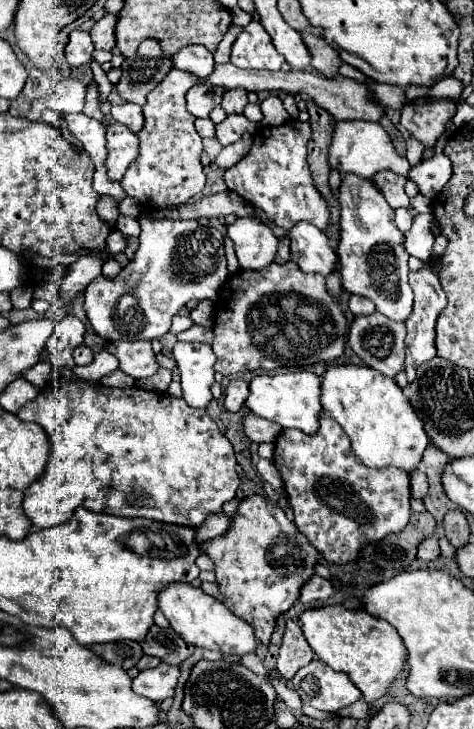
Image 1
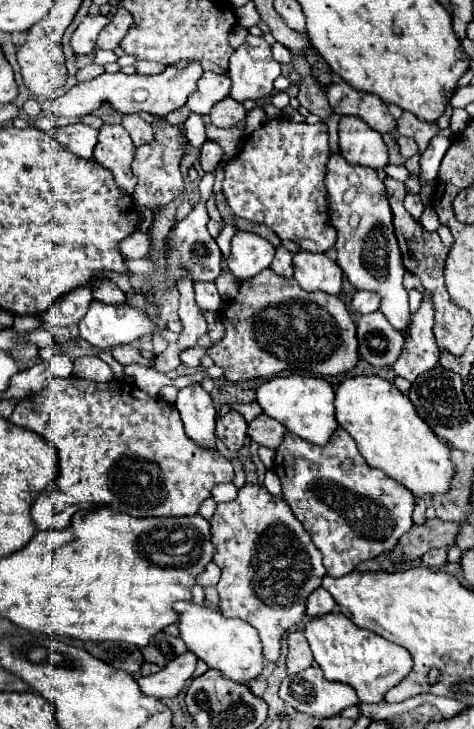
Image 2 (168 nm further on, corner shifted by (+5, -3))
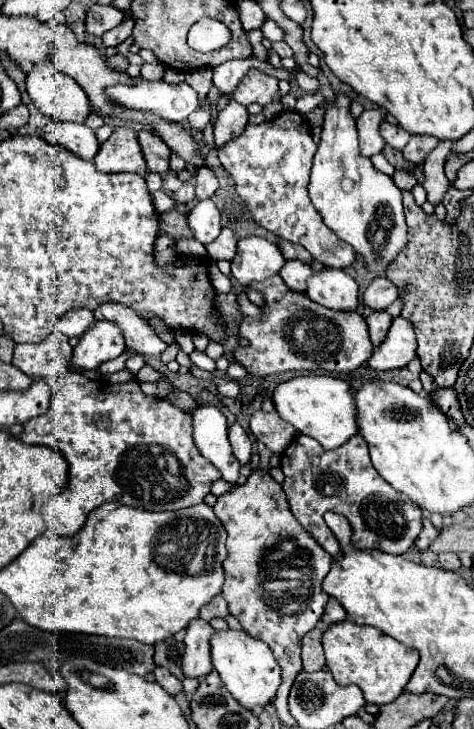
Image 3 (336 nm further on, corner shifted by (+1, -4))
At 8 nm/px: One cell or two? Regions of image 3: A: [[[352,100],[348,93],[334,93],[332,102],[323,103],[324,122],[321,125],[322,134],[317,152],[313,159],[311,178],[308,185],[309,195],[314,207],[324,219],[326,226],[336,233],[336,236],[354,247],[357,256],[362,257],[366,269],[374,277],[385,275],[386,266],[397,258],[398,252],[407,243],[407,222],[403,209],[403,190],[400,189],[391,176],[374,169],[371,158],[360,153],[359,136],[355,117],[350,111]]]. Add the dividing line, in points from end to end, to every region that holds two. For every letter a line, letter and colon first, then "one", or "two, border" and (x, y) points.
A: one

